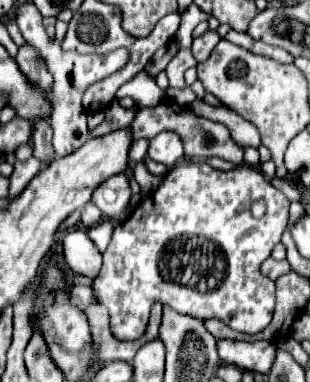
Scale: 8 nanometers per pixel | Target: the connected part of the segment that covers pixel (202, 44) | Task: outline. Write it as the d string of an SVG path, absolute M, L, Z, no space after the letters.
M211 30L194 39L191 49L198 63L205 61L209 57L219 41L220 37L217 32Z

